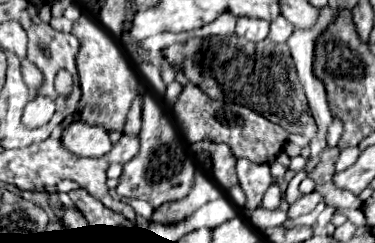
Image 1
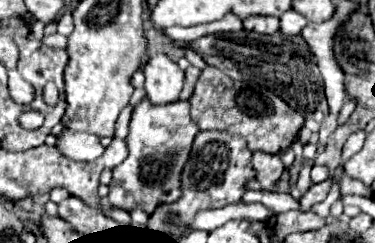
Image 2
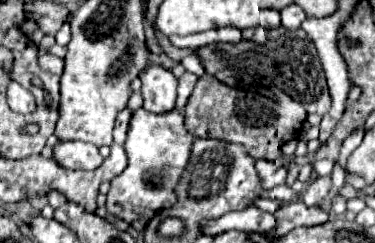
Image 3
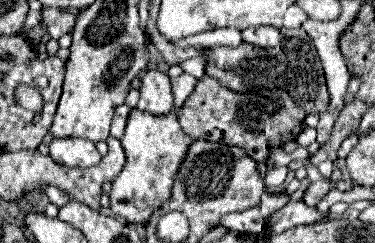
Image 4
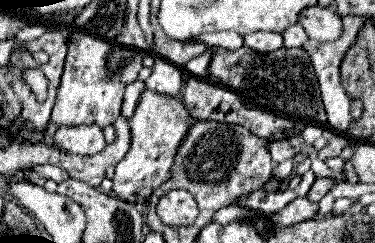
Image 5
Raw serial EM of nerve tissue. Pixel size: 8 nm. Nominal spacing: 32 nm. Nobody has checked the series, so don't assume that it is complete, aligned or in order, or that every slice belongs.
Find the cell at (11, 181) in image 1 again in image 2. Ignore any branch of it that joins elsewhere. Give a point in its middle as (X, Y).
(37, 171)

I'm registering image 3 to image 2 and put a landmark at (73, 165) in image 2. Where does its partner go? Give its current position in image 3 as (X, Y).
(71, 174)

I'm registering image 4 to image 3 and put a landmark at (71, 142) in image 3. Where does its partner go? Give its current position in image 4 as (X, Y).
(68, 137)

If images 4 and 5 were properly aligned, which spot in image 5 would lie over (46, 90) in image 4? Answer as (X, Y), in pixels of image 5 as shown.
(47, 67)

